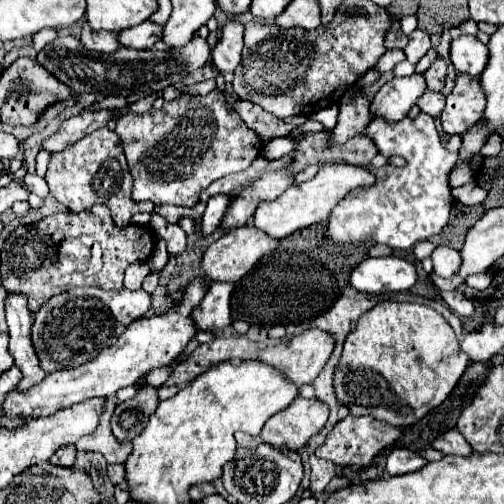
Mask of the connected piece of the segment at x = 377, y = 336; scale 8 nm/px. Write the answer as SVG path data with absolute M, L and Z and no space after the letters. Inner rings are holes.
M380 302L360 316L356 328L344 342L344 352L334 374L336 398L354 416L370 414L398 428L412 426L450 396L468 364L470 358L460 350L454 330L436 310L410 302Z

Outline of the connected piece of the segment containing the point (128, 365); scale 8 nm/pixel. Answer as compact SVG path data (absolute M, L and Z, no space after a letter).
M196 278L186 286L186 296L180 306L174 306L168 314L162 316L150 316L150 318L140 318L132 322L124 334L112 344L108 350L100 352L92 362L86 362L80 368L68 368L60 372L48 374L40 384L32 386L26 392L16 392L12 390L2 408L4 416L16 418L16 416L26 416L26 418L36 418L36 416L50 416L56 410L68 408L72 404L84 402L88 398L108 398L114 396L120 388L132 386L140 376L148 374L150 370L158 366L172 364L174 358L186 348L186 344L194 338L196 326L192 324L190 312L192 308L204 298L206 292L206 280Z

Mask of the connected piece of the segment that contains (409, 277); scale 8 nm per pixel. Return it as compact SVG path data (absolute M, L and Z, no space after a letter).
M386 256L386 258L366 258L350 274L350 286L366 294L382 292L404 292L416 282L414 264Z

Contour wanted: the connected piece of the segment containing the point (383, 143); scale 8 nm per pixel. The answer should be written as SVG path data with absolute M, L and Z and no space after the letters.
M420 112L414 120L406 116L394 124L384 122L384 118L376 118L368 124L364 134L376 144L380 154L402 156L406 166L366 166L366 170L374 176L374 184L348 192L344 200L332 208L326 226L326 240L332 244L374 242L408 250L416 242L438 234L446 226L454 202L448 186L448 170L456 162L458 154L448 152L440 144L434 118L424 112Z

